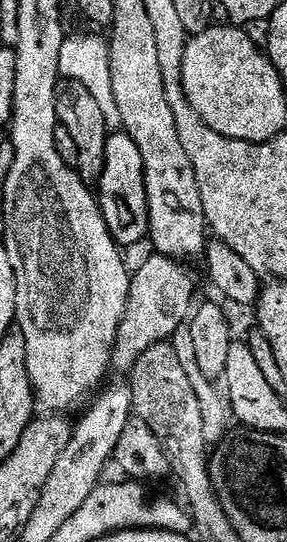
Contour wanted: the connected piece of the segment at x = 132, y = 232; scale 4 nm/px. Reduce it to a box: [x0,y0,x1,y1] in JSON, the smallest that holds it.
[97,129,149,248]

